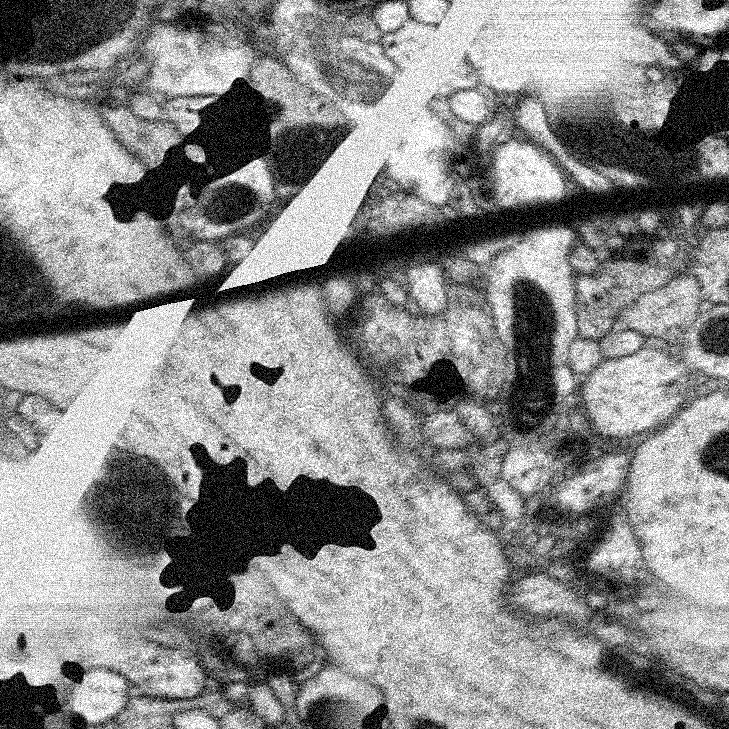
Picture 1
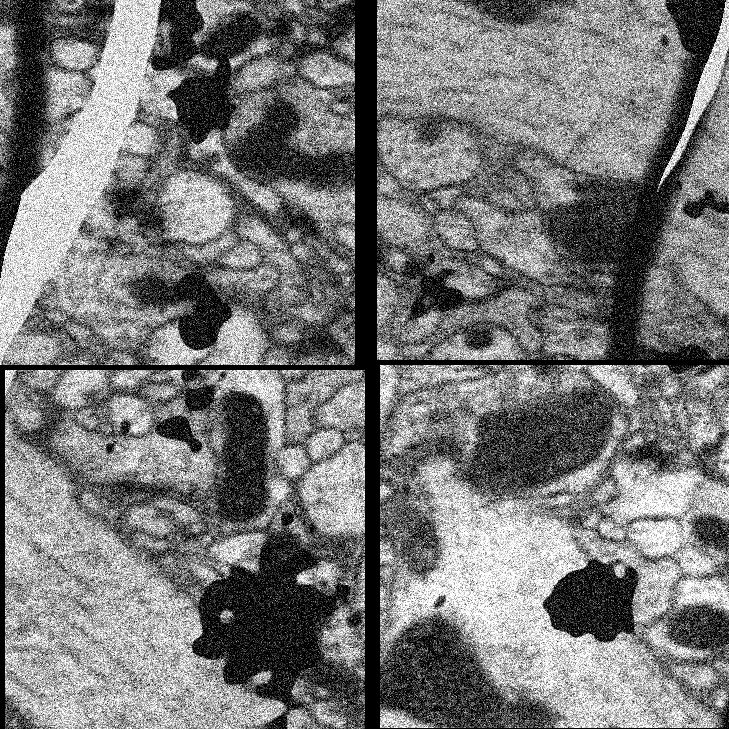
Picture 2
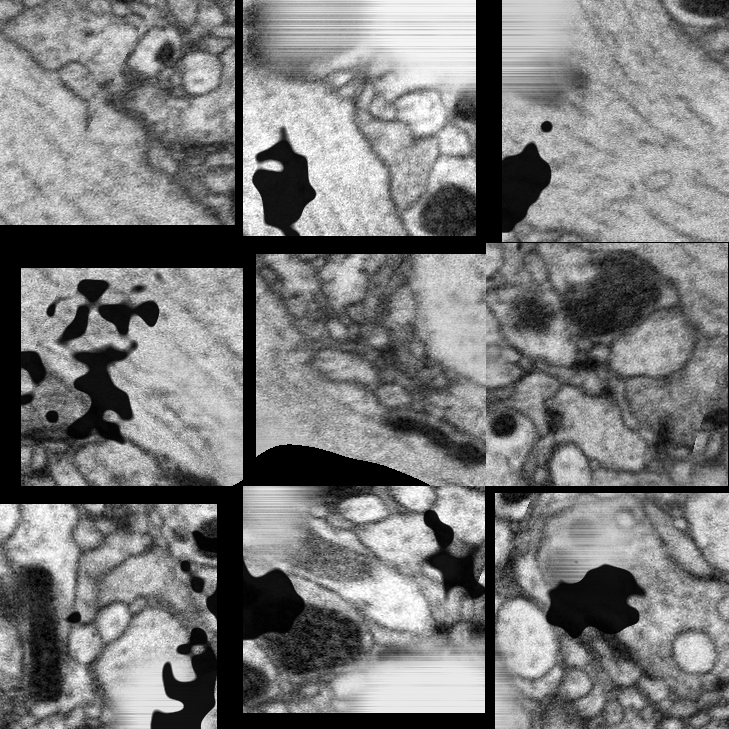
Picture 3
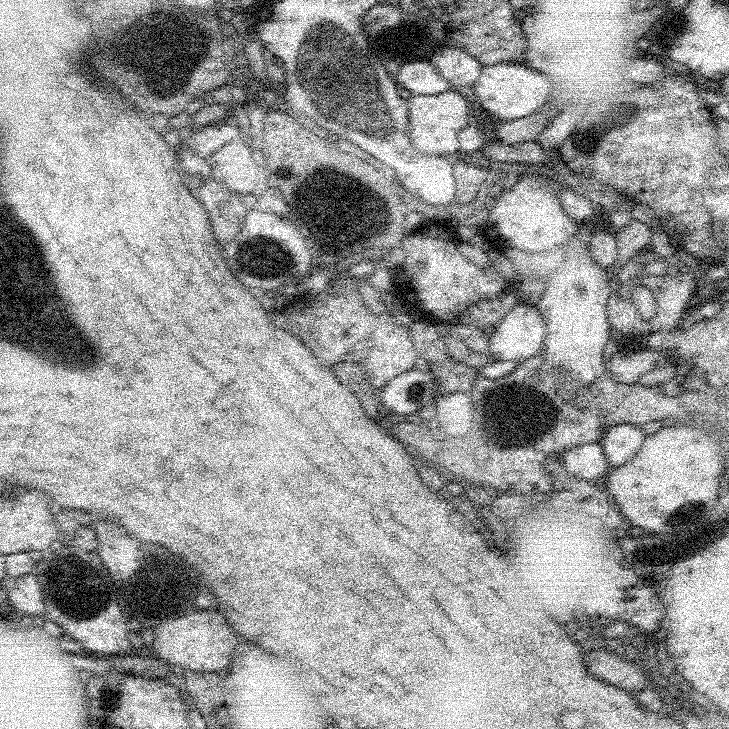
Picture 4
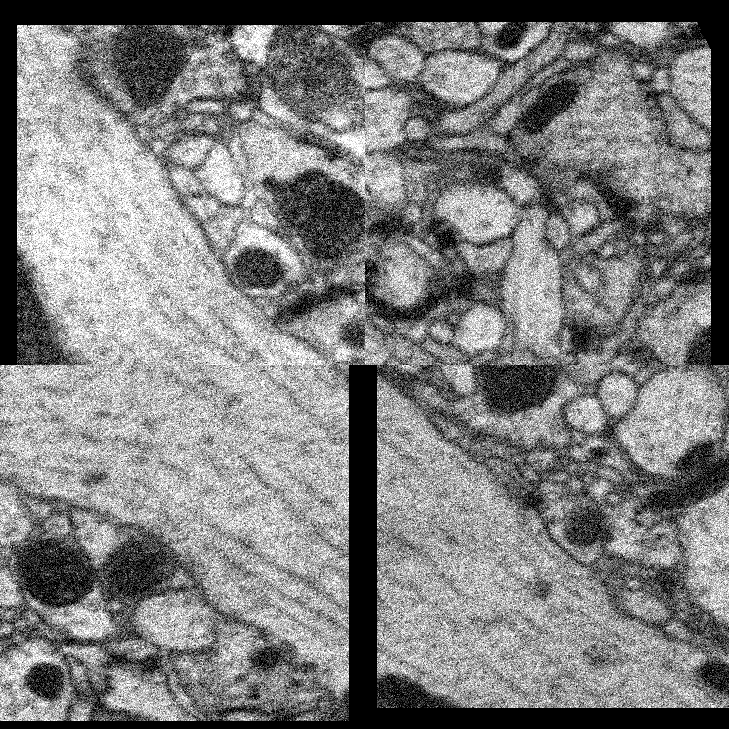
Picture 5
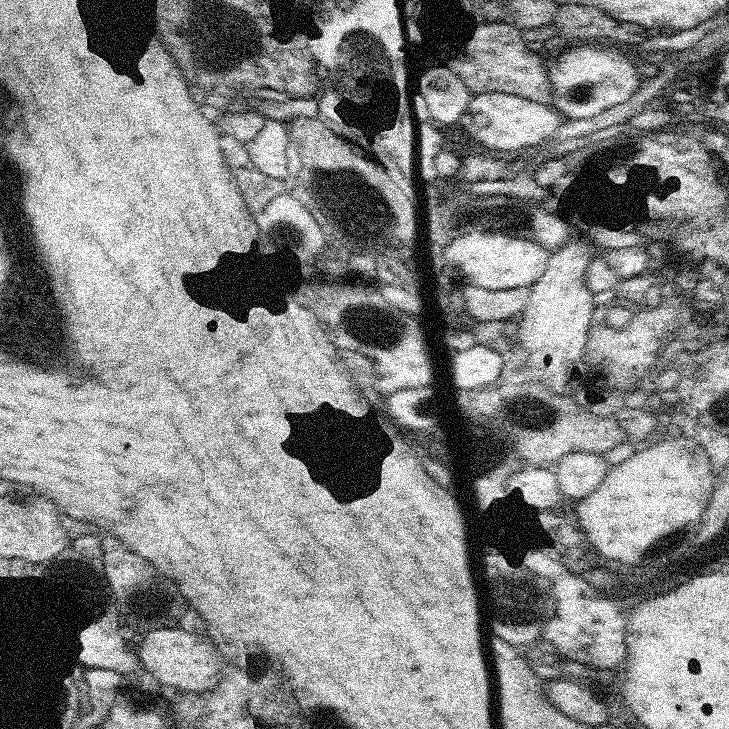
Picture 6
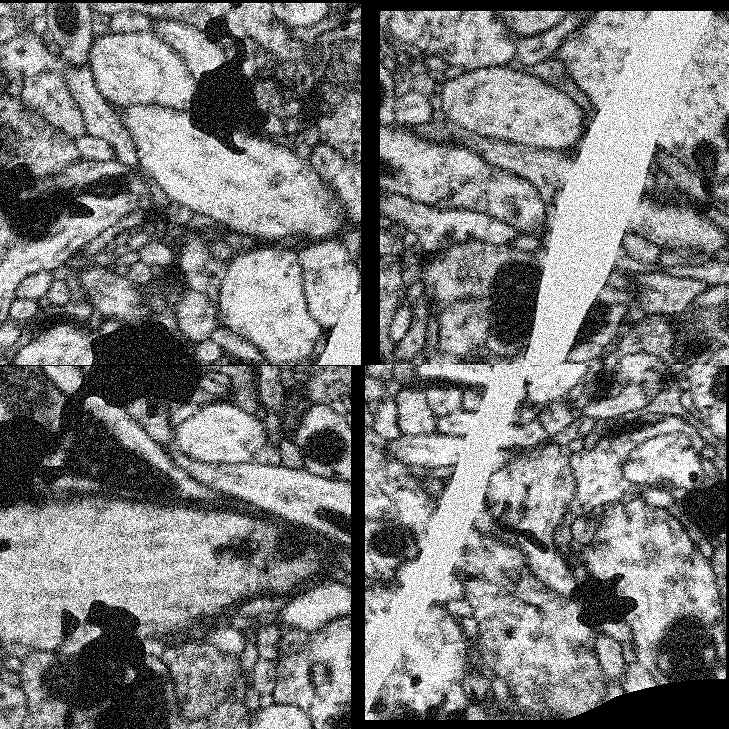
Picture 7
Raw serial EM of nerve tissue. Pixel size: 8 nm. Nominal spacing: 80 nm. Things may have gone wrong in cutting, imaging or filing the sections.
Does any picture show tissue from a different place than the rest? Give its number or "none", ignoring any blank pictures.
7

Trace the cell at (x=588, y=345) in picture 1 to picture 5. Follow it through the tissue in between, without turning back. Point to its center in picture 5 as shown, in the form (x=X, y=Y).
(x=588, y=414)

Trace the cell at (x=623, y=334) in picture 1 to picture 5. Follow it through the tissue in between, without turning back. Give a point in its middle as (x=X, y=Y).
(x=618, y=394)

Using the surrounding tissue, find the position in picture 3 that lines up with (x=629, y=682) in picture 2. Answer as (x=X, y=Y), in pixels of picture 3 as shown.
(x=652, y=51)

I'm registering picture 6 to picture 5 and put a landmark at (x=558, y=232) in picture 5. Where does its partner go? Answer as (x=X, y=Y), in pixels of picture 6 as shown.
(x=592, y=279)

